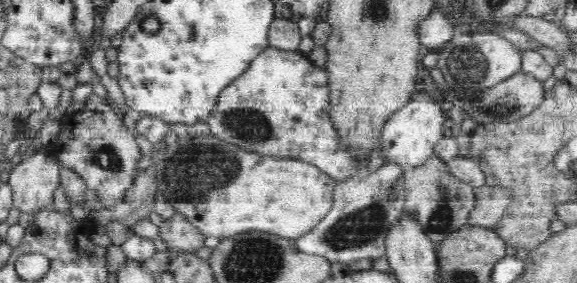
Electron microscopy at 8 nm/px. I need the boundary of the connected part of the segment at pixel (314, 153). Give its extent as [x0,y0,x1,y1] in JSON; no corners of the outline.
[206,47,369,182]

